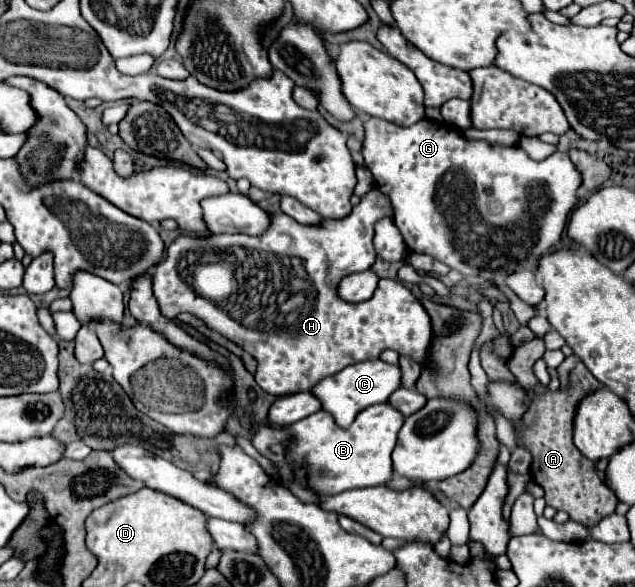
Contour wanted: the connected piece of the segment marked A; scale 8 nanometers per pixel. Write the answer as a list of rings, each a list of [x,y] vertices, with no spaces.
[[[577,355],[567,357],[559,365],[559,373],[569,373],[569,381],[563,383],[557,393],[547,391],[545,395],[533,397],[533,403],[527,407],[523,419],[513,427],[519,429],[519,445],[531,449],[531,477],[537,485],[545,489],[547,505],[555,507],[557,511],[565,511],[571,521],[577,521],[583,527],[591,529],[603,517],[613,515],[619,501],[615,493],[599,479],[599,475],[595,473],[595,465],[587,457],[583,457],[579,449],[573,445],[573,419],[579,401],[591,391],[603,389],[603,383],[599,383],[591,375],[591,371],[583,365],[583,361]]]

